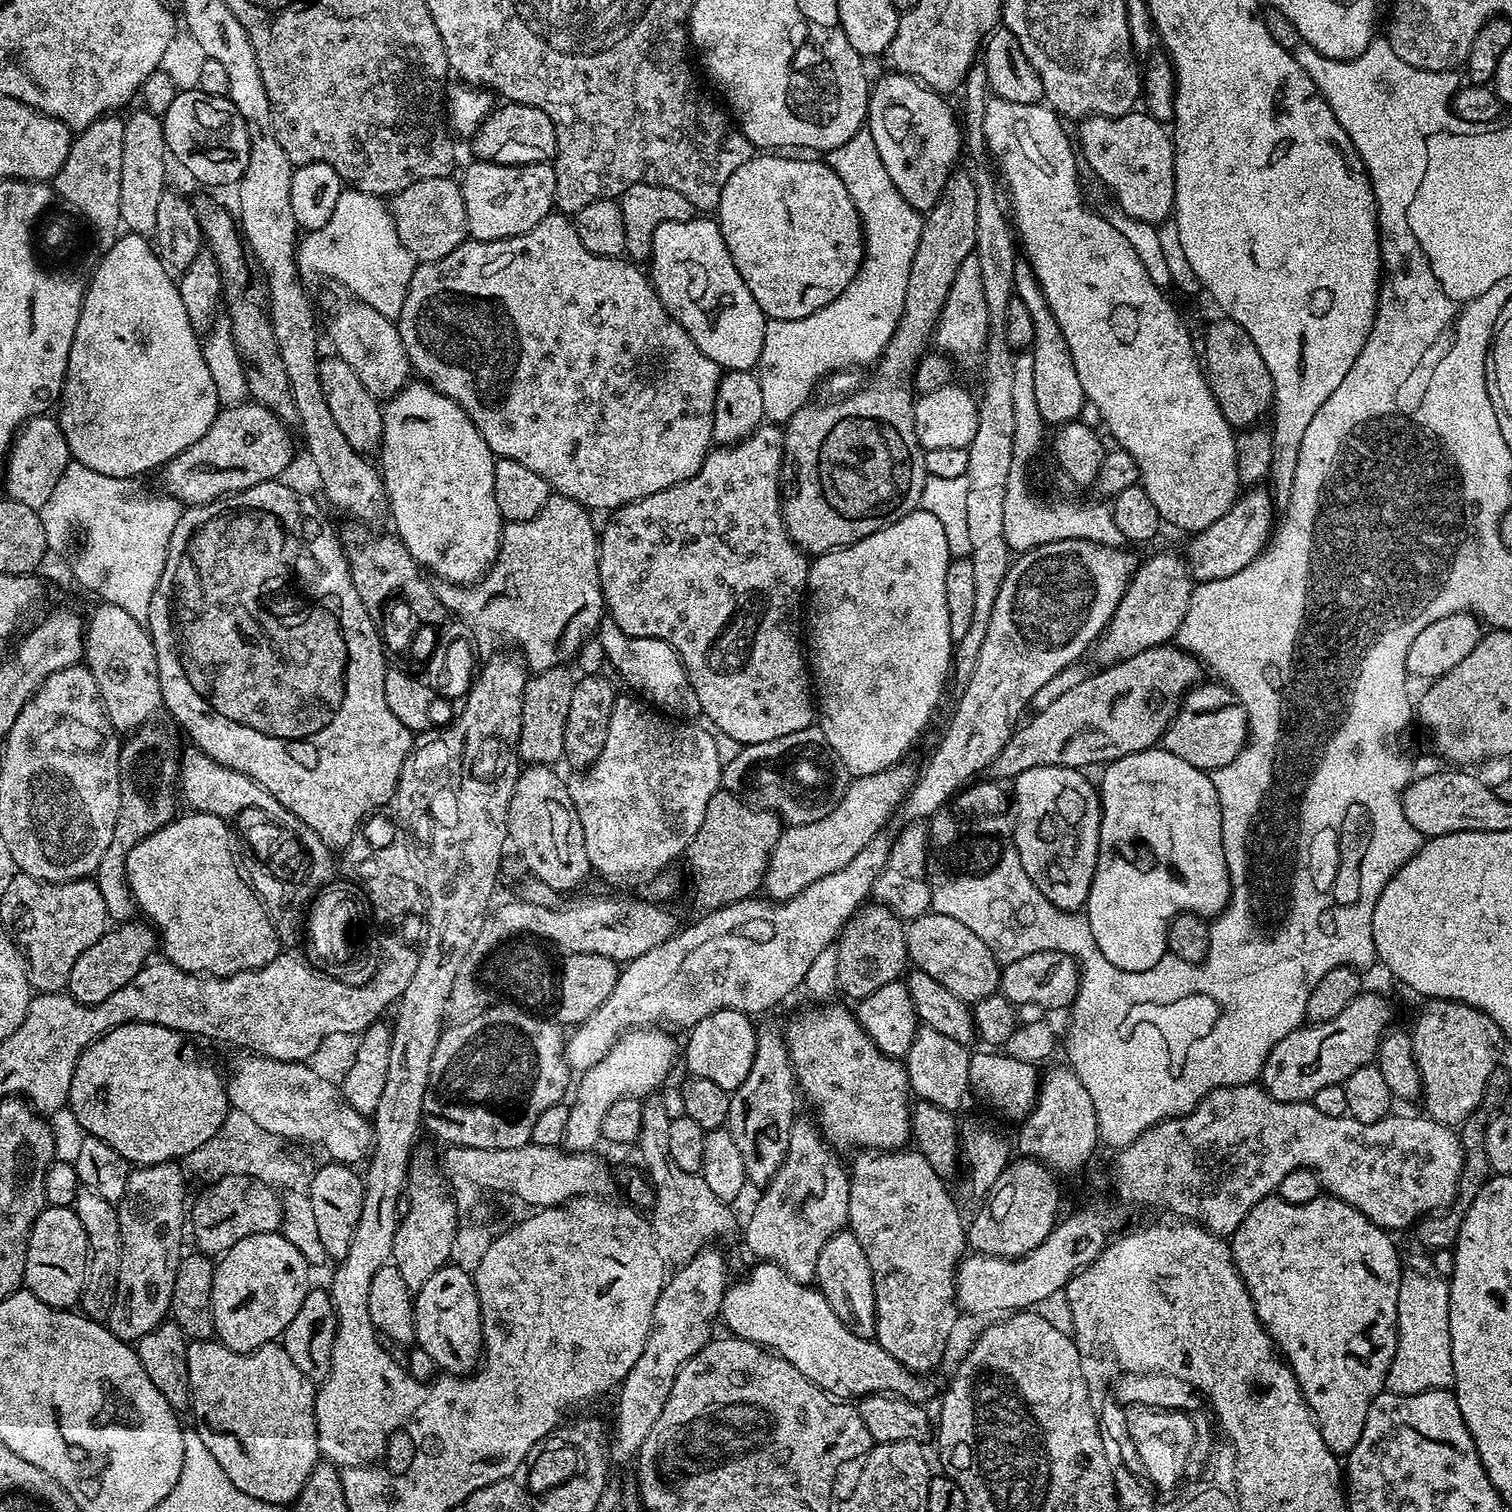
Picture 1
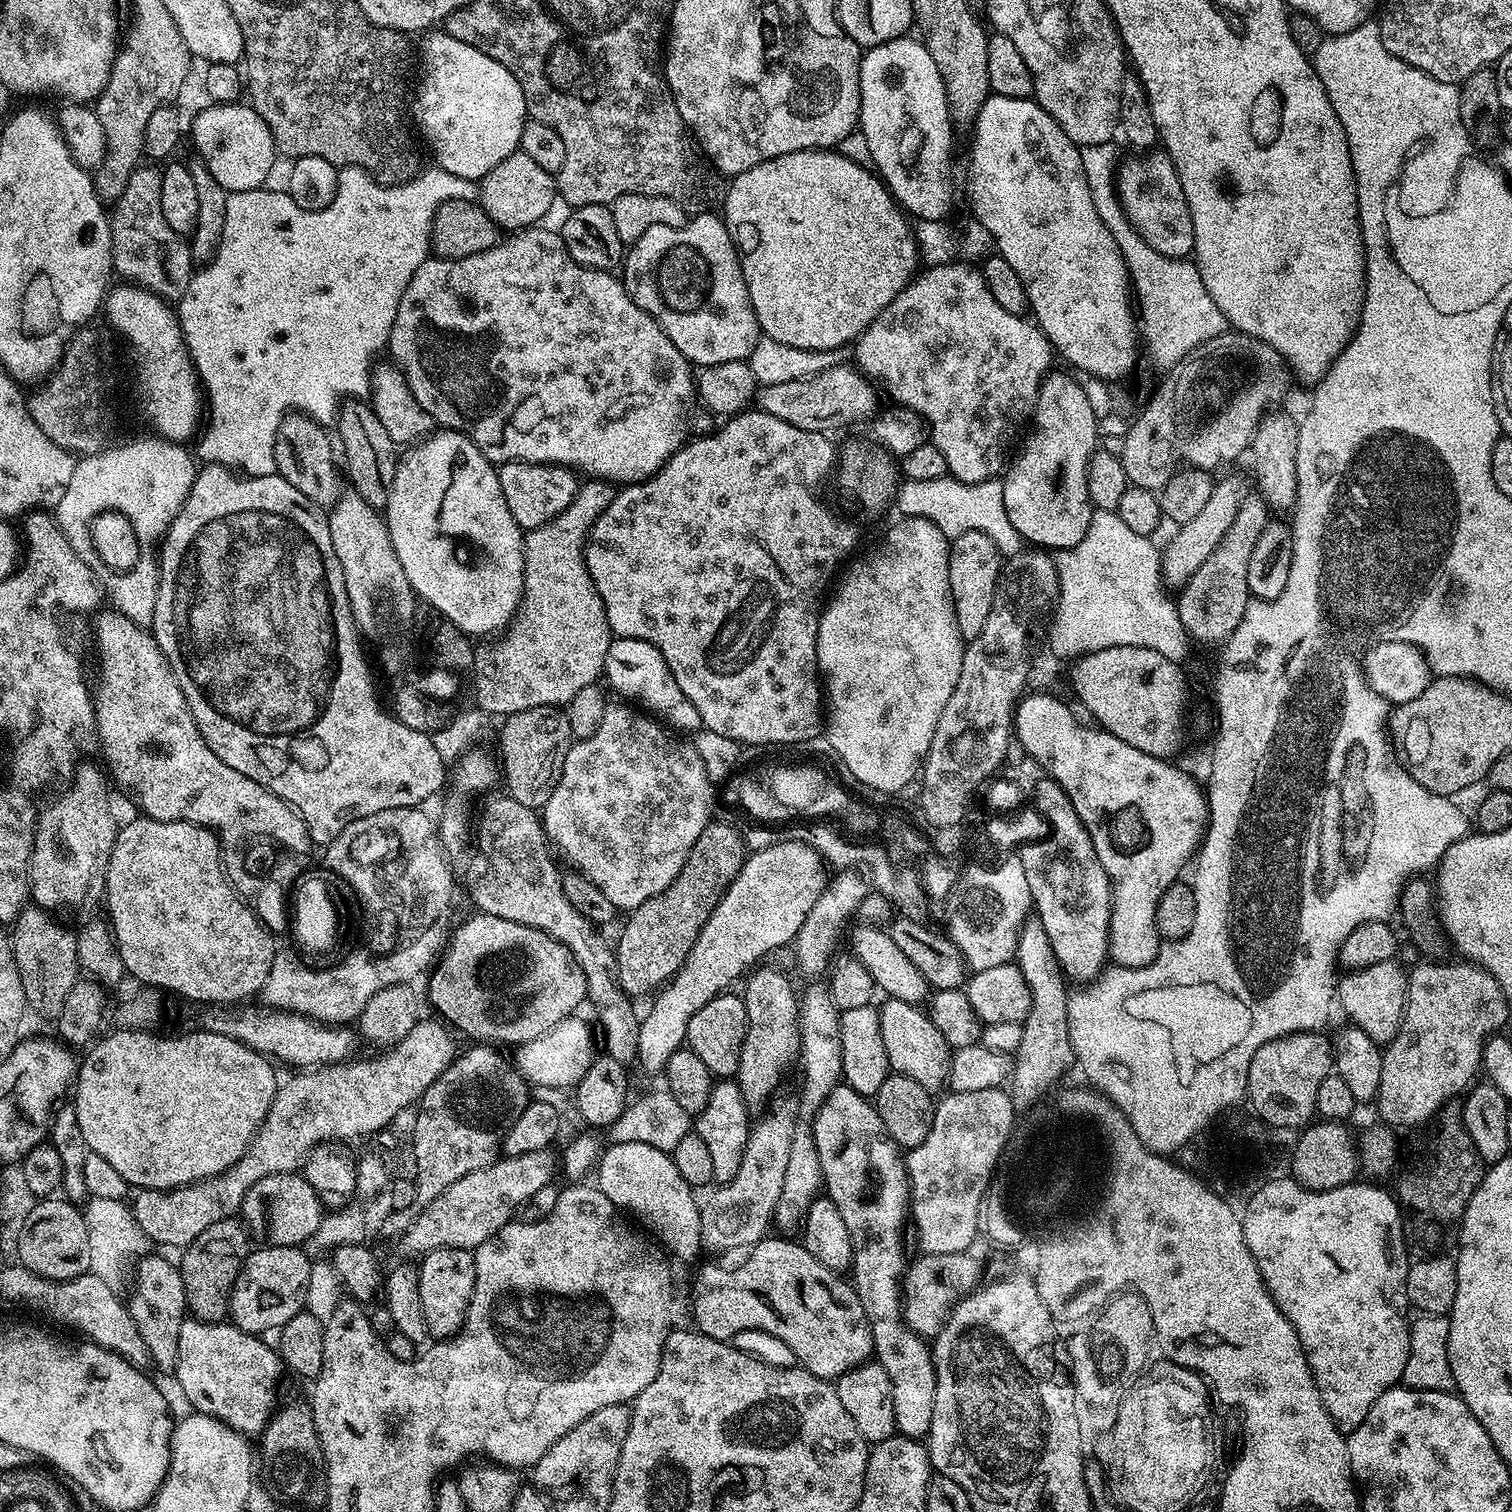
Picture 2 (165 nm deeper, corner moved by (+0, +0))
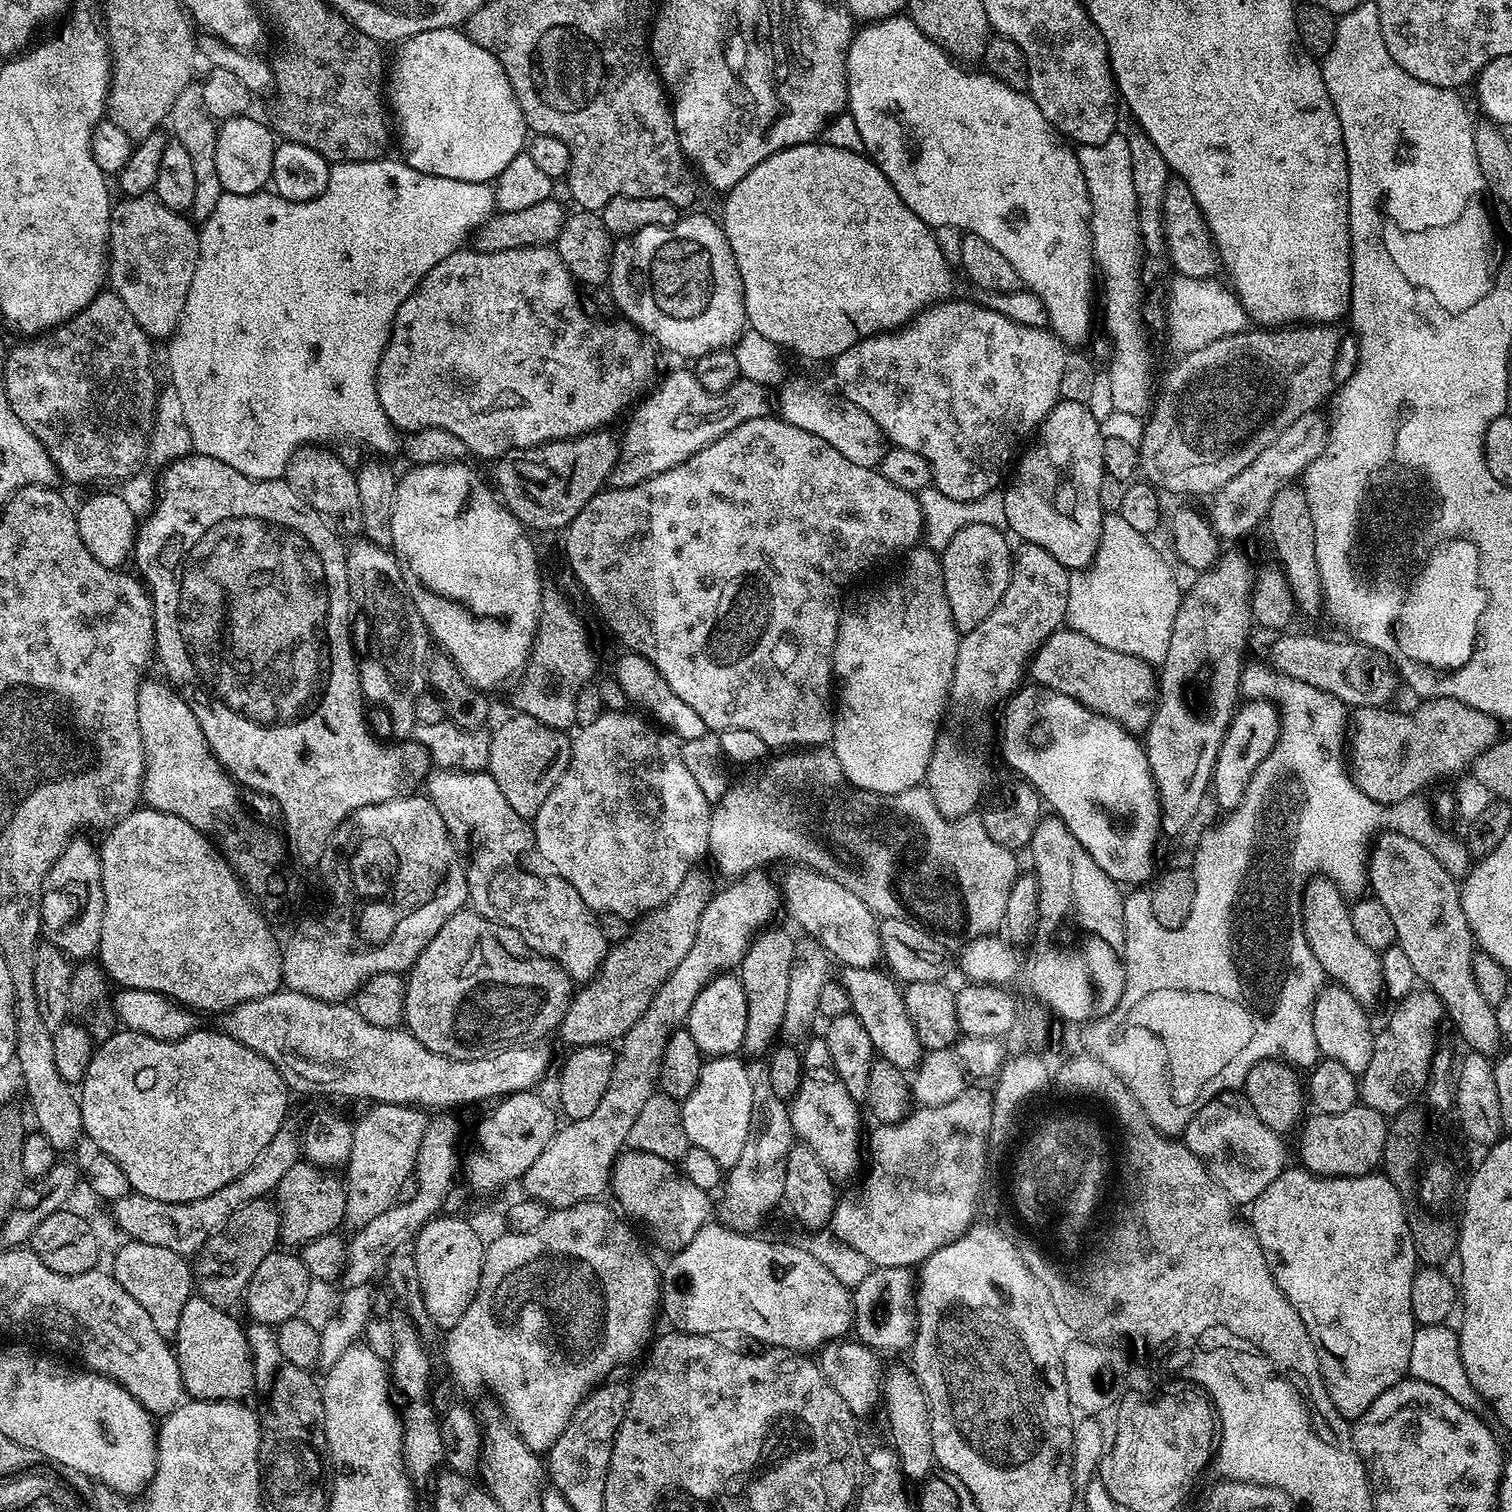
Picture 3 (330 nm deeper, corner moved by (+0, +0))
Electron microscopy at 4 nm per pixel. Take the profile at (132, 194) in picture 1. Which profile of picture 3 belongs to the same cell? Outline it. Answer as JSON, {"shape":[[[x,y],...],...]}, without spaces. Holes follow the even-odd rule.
{"shape":[[[155,195],[138,196],[122,200],[112,209],[112,221],[108,227],[107,279],[111,291],[126,302],[126,310],[134,314],[134,322],[153,341],[167,341],[177,335],[180,319],[186,306],[186,294],[190,294],[190,282],[194,282],[194,270],[198,266],[200,234],[197,225],[187,215],[172,212]]]}

